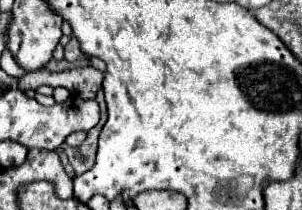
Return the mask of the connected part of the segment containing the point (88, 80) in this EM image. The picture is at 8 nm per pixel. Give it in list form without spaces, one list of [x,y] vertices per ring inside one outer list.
[[[87,66],[87,68],[71,68],[71,70],[61,70],[61,72],[51,72],[51,70],[31,72],[19,78],[19,86],[21,90],[29,90],[29,88],[35,90],[43,84],[53,86],[53,88],[63,86],[71,90],[71,94],[83,100],[91,100],[101,88],[101,80],[103,80],[103,72],[95,70],[93,66]]]

